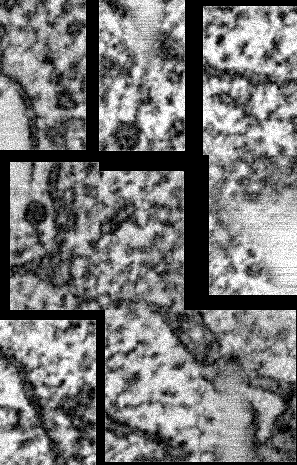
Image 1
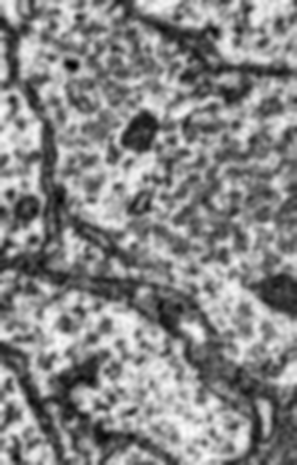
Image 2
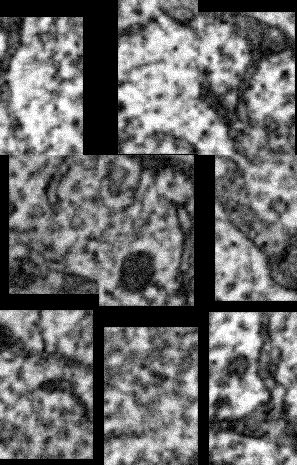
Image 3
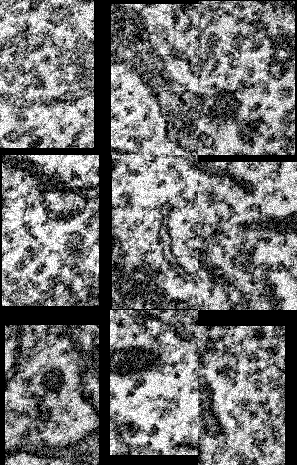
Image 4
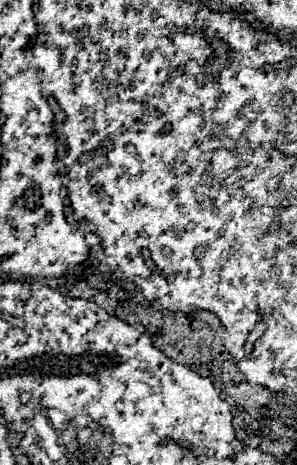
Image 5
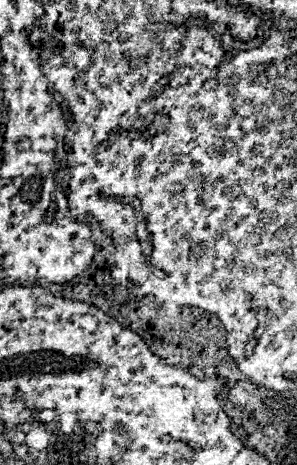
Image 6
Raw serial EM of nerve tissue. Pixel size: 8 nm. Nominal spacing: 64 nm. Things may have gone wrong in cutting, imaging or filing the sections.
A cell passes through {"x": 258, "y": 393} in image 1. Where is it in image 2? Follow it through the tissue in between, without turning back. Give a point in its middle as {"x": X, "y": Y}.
{"x": 265, "y": 408}

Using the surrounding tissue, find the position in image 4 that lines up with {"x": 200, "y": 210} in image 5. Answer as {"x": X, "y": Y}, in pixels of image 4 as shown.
{"x": 12, "y": 54}

